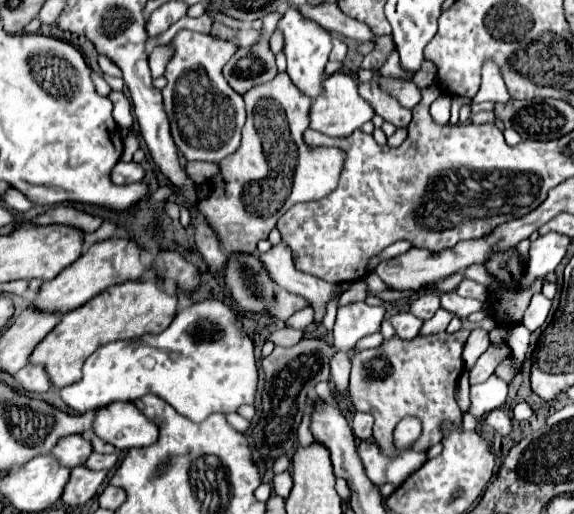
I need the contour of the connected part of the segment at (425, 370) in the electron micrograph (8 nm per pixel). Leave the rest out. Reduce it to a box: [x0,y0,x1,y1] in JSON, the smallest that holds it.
[350,330,470,456]

